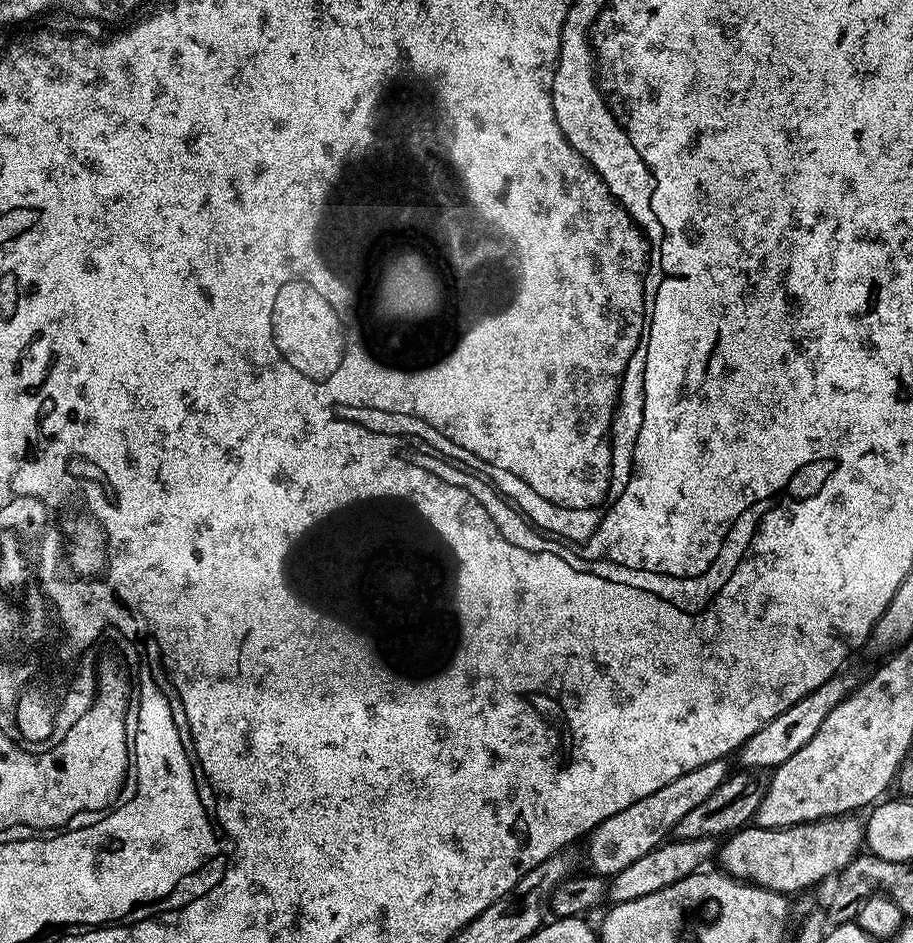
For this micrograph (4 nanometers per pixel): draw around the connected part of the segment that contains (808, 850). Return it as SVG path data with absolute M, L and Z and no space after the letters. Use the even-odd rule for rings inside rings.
M845 814L789 828L745 826L719 845L719 867L736 880L746 880L766 890L785 894L804 892L822 883L827 876L835 877L843 872L849 862L861 855L865 847L865 825L859 815Z

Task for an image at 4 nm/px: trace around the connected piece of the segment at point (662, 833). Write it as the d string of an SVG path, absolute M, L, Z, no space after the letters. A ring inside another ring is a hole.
M723 759L710 762L706 766L698 766L698 770L690 770L690 774L682 774L682 778L674 778L674 782L670 782L670 786L662 786L662 790L654 790L654 794L646 794L646 798L634 802L634 806L626 806L626 810L618 810L618 814L610 814L610 818L606 818L606 822L602 822L598 827L592 829L586 837L588 864L592 867L589 869L597 876L614 877L622 870L626 870L626 866L630 866L630 862L638 862L638 858L642 858L642 854L650 854L650 850L665 843L672 836L674 826L678 826L678 822L682 822L683 816L690 814L690 810L694 810L694 806L700 805L705 798L710 798L710 794L714 794L714 790L718 790L718 786L722 786L722 782L728 779L730 775L728 763L727 759Z

